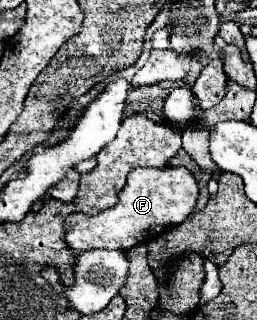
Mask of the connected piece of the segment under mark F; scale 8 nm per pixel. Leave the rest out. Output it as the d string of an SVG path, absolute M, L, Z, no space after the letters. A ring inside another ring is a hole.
M185 167L167 169L135 169L129 173L125 189L119 193L115 207L97 215L71 213L65 219L65 241L73 251L89 249L121 249L127 251L137 243L155 239L159 233L179 225L195 209L197 181Z

